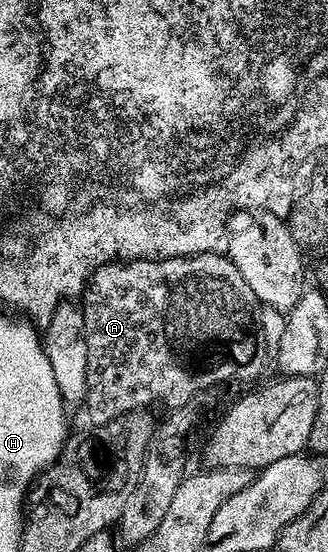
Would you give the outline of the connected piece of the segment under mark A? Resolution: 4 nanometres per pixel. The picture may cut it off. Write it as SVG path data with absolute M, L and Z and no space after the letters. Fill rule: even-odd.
M208 251L202 255L176 255L173 259L134 259L124 265L117 261L104 263L89 279L79 303L79 310L87 345L87 389L83 407L84 410L89 410L89 419L93 425L109 423L112 419L121 418L122 415L140 412L140 407L147 406L152 399L157 403L166 403L169 409L174 409L188 402L202 389L217 385L213 383L229 383L232 379L253 379L257 375L257 350L260 352L263 347L257 321L259 304L255 293L251 293L251 285L243 281L243 273L235 269L228 254ZM193 366L201 370L198 375L193 375Z

